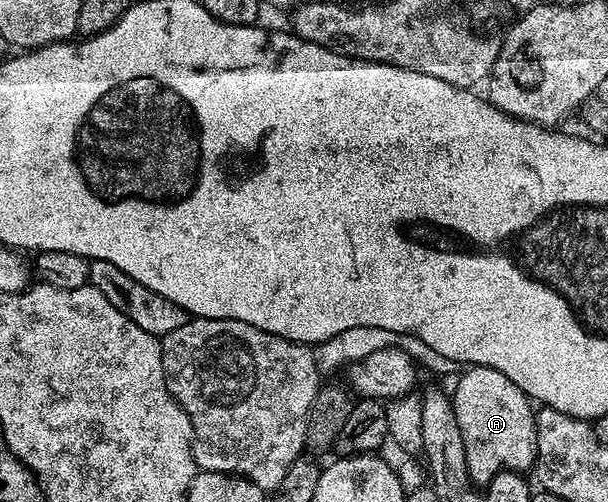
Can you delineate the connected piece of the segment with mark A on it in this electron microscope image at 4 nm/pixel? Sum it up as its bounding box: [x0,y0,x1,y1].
[452,367,536,485]

